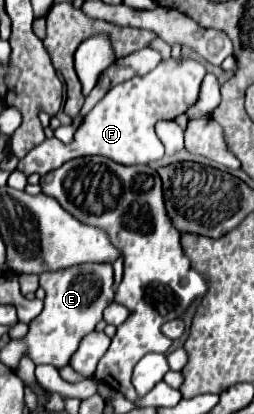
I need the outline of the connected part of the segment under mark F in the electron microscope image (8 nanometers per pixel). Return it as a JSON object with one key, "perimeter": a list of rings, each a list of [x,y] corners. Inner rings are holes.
{"perimeter":[[[169,60],[141,78],[125,80],[123,84],[113,86],[103,96],[103,102],[83,118],[73,142],[63,144],[57,138],[49,138],[41,146],[31,150],[23,160],[19,160],[17,168],[27,176],[33,172],[43,176],[51,170],[57,170],[67,160],[93,154],[107,156],[119,164],[149,164],[153,160],[159,160],[165,150],[155,134],[155,122],[175,120],[179,114],[183,114],[197,100],[203,76],[205,68],[195,60]]]}

